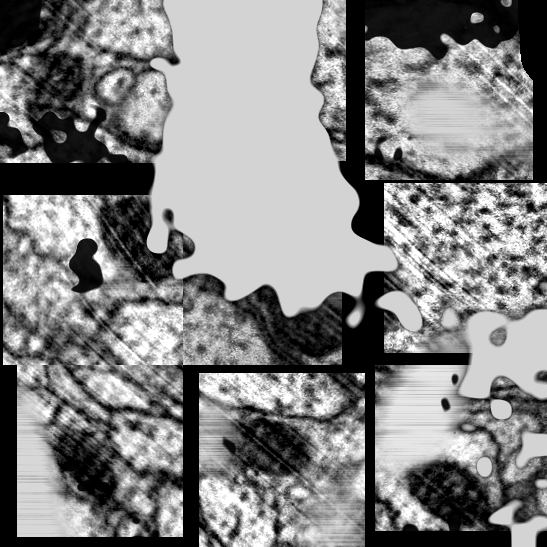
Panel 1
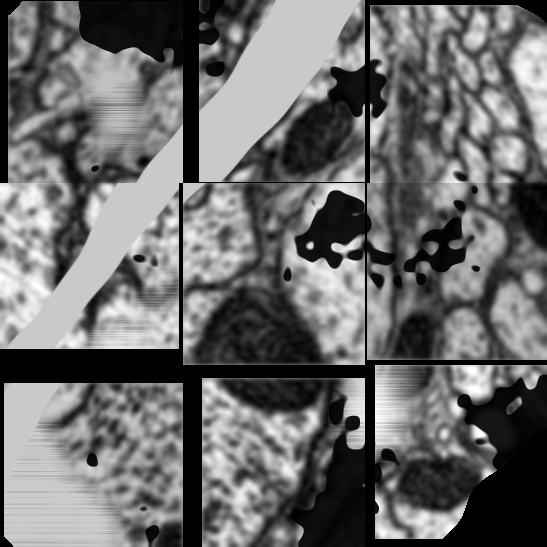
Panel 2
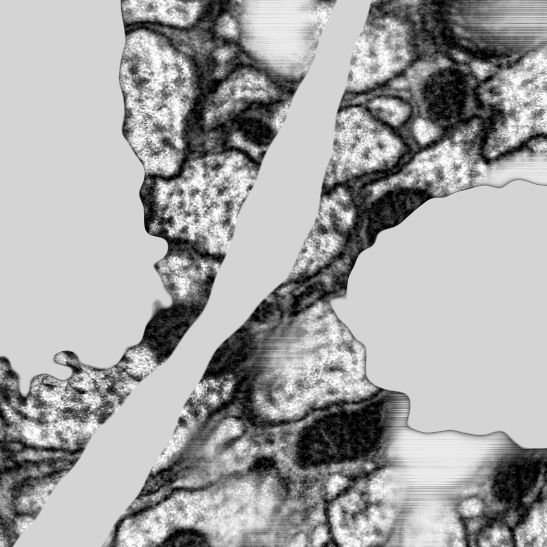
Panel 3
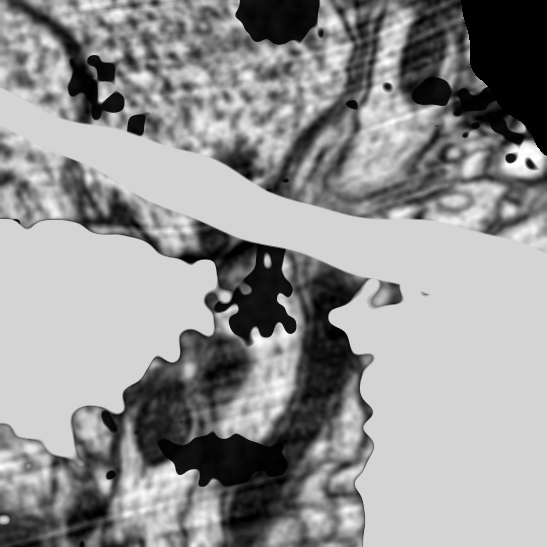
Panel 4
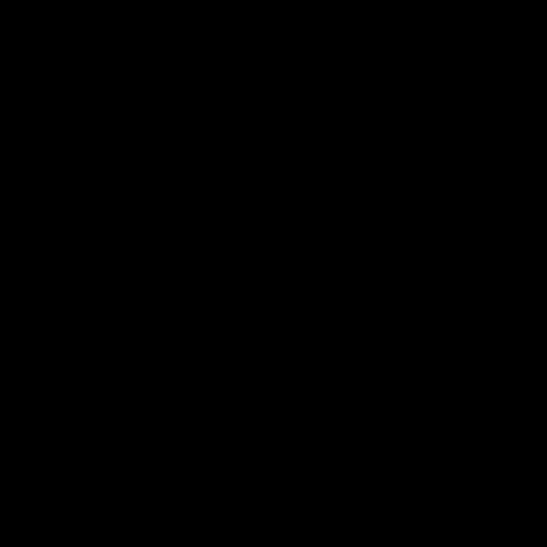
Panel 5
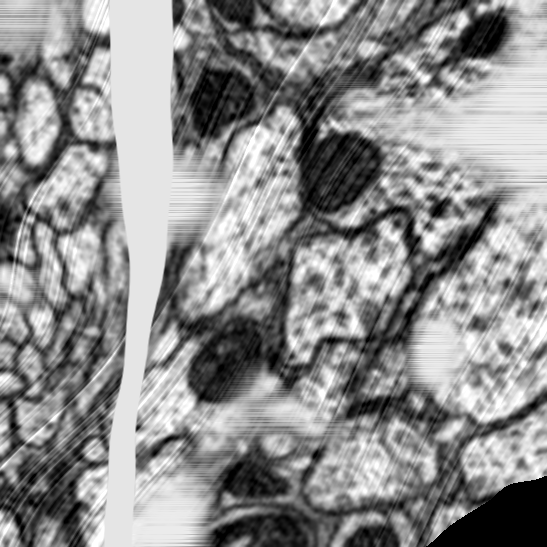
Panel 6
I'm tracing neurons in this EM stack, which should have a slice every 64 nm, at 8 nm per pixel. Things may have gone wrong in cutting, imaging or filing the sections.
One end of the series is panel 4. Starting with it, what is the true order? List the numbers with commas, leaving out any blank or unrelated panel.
4, 3, 1, 2, 6

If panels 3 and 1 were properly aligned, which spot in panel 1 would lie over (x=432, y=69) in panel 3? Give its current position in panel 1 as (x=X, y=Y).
(x=61, y=53)

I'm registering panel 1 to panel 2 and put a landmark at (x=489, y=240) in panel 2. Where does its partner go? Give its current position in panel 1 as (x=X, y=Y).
(x=131, y=437)

